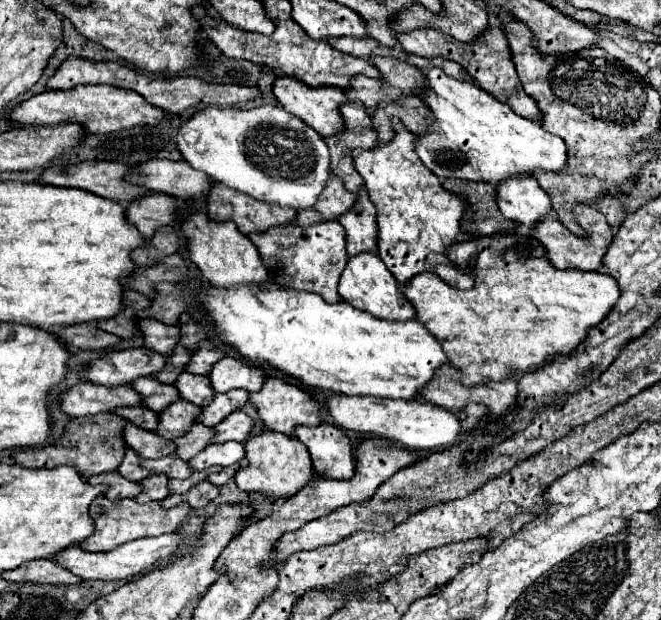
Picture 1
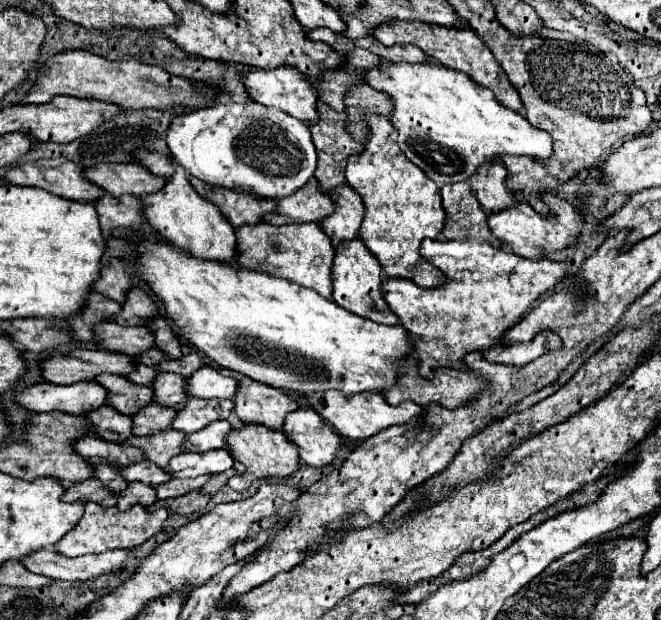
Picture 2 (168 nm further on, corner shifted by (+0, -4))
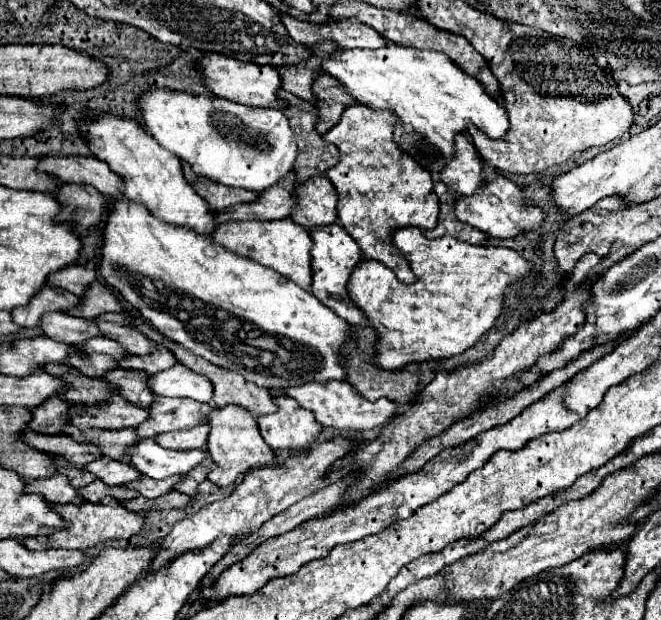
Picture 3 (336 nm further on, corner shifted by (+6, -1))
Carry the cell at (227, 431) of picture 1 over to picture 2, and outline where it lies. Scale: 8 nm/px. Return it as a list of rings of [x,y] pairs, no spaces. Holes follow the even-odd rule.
[[[228,420],[212,422],[210,426],[206,426],[206,430],[200,430],[198,434],[186,436],[184,448],[190,452],[208,452],[208,450],[224,448],[226,436],[230,434],[230,428],[232,428],[232,424]]]

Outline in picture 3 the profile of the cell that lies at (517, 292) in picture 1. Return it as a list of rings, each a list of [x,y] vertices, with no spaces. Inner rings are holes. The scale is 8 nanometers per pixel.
[[[416,227],[394,231],[392,243],[408,259],[416,275],[414,283],[398,281],[388,267],[368,259],[356,265],[348,281],[350,299],[378,333],[372,361],[390,371],[408,363],[448,359],[464,353],[496,323],[504,303],[504,289],[522,283],[532,269],[514,249],[470,245],[450,235],[428,241]]]

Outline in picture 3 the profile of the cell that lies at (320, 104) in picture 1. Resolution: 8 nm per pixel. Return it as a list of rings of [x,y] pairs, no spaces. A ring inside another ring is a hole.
[[[210,53],[198,61],[198,67],[204,79],[204,87],[208,87],[208,91],[212,91],[216,97],[224,97],[242,105],[284,109],[284,101],[276,97],[276,91],[280,89],[280,75],[272,65],[256,65],[256,63],[224,57],[220,53]]]

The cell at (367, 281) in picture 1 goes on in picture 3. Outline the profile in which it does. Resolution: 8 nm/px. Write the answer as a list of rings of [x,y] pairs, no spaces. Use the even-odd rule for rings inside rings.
[[[332,223],[332,227],[320,227],[320,231],[308,231],[310,239],[312,239],[312,249],[310,249],[310,265],[312,265],[312,285],[310,285],[310,291],[312,295],[322,303],[326,305],[328,309],[332,309],[338,317],[342,317],[344,321],[352,323],[352,325],[364,325],[368,323],[364,319],[364,313],[358,311],[358,307],[350,301],[348,297],[348,291],[346,291],[346,285],[348,285],[348,279],[354,271],[354,267],[360,263],[362,259],[362,253],[356,245],[356,241],[352,241],[352,237],[348,237],[348,233],[344,231],[344,227],[340,227],[340,223]]]

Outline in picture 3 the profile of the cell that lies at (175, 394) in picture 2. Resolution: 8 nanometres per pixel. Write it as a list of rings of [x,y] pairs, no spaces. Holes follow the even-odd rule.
[[[116,369],[116,371],[108,371],[108,375],[104,375],[104,381],[110,387],[114,387],[118,391],[118,395],[128,399],[132,405],[148,409],[154,399],[154,393],[146,385],[146,381],[148,381],[146,373]]]

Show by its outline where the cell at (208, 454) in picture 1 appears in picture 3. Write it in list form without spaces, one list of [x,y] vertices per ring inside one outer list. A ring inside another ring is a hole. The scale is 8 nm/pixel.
[[[144,439],[126,449],[128,465],[132,465],[140,475],[150,479],[166,479],[172,475],[186,475],[190,469],[200,465],[208,451],[168,451],[154,443],[154,439]]]

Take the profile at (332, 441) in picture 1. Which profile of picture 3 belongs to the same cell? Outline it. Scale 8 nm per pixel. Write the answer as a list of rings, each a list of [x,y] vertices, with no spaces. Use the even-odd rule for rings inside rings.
[[[286,395],[274,397],[278,411],[272,415],[262,415],[256,419],[264,441],[272,449],[302,451],[310,447],[322,431],[310,411],[300,409],[298,403]]]

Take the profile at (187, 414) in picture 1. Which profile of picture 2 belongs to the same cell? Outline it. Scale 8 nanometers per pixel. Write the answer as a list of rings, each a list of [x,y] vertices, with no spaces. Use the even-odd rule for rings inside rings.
[[[150,404],[134,416],[134,434],[136,436],[150,436],[154,432],[162,432],[170,428],[174,422],[176,412],[158,404]]]

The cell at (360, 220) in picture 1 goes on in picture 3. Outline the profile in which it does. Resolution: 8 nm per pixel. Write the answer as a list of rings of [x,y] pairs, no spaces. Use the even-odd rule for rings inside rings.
[[[312,177],[296,187],[296,209],[292,209],[292,221],[304,229],[324,227],[334,223],[338,193],[332,183],[322,177]]]

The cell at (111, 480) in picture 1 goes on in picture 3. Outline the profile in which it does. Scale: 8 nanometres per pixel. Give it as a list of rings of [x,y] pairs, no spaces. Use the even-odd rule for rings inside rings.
[[[54,473],[46,479],[34,479],[28,481],[24,487],[24,493],[36,493],[52,505],[60,503],[84,503],[84,499],[78,495],[78,491],[68,483],[68,479],[60,473]]]

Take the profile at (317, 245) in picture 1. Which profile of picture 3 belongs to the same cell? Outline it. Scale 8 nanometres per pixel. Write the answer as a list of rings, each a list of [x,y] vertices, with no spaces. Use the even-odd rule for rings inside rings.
[[[280,219],[280,221],[228,221],[224,225],[218,225],[212,231],[212,239],[224,245],[228,251],[254,259],[286,279],[294,281],[298,287],[308,289],[310,287],[310,249],[312,239],[308,237],[308,231],[300,225],[296,225],[292,219]]]

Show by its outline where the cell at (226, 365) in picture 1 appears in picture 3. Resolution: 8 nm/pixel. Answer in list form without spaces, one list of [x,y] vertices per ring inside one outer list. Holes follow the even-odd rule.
[[[174,365],[148,377],[148,387],[164,397],[188,397],[200,403],[212,401],[212,383],[184,365]]]

